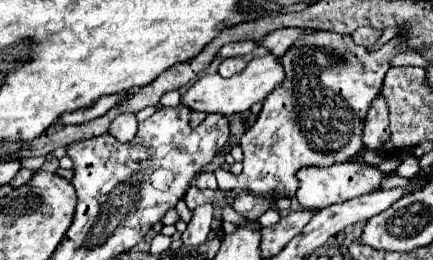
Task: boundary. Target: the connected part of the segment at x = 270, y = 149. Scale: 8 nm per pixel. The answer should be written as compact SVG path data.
M318 31L314 35L308 35L308 39L300 39L300 43L296 43L296 47L292 47L292 51L282 57L288 79L272 95L268 95L256 123L240 139L244 155L242 173L234 175L218 168L215 171L218 187L250 191L272 199L292 199L298 191L296 173L302 167L330 167L350 161L350 157L362 149L366 113L370 111L372 101L382 91L386 71L392 67L390 61L396 55L404 53L398 45L406 45L406 39L402 35L394 37L378 51L368 51L356 45L350 35L340 35L334 31Z

